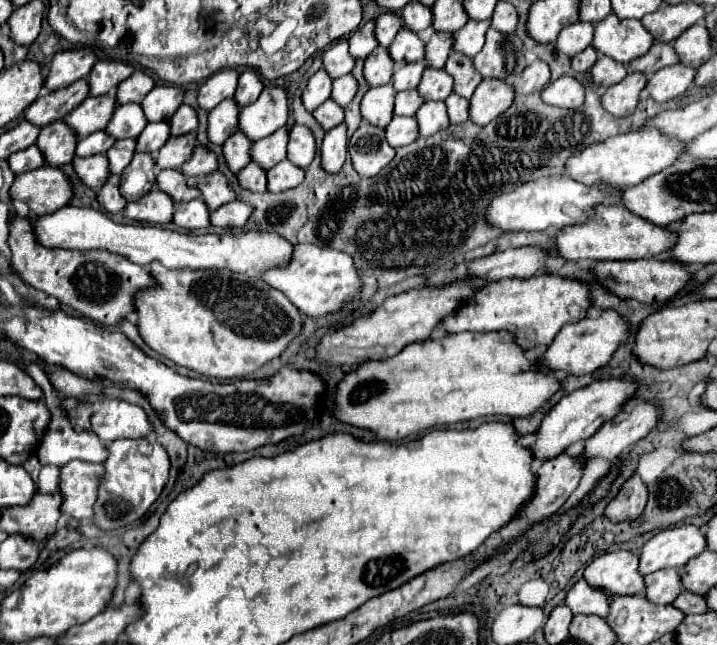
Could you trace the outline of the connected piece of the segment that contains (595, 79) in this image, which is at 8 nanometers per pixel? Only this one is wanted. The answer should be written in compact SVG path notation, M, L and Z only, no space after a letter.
M601 55L591 69L591 83L597 87L611 87L619 83L625 75L627 75L627 69L621 63Z

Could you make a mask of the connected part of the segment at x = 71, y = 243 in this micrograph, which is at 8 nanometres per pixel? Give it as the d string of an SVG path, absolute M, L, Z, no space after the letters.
M65 205L57 213L45 217L31 217L31 227L37 243L51 249L107 249L119 253L137 265L159 261L167 269L229 269L253 277L269 269L283 269L293 257L293 243L269 231L237 231L237 233L207 233L185 235L157 225L121 225L111 221L105 213L91 207Z

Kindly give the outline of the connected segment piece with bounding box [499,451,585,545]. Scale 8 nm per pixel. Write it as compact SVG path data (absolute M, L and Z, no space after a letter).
M561 453L553 459L545 459L541 463L541 467L537 469L537 491L535 491L535 497L525 505L525 509L519 513L519 517L525 517L525 521L517 523L517 521L511 521L507 527L503 527L499 533L503 537L503 543L509 543L513 541L515 537L519 537L521 533L525 533L535 521L543 521L543 517L547 519L551 513L555 515L557 509L563 507L563 503L569 499L569 495L575 491L575 487L579 485L579 479L583 475L583 469L585 469L585 461L581 457L575 457L575 455L569 455L569 453Z

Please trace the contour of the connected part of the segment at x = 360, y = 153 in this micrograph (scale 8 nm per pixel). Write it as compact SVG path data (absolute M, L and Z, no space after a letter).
M363 121L349 139L349 155L361 177L375 177L395 157L395 149L389 147L385 129Z

